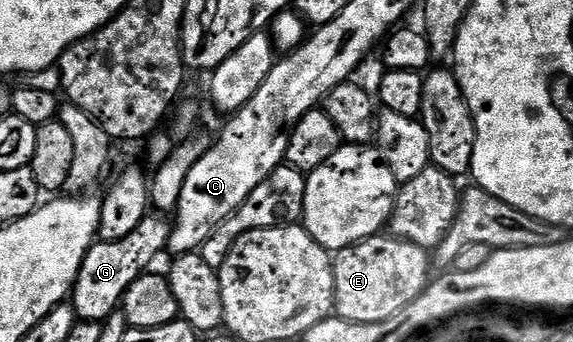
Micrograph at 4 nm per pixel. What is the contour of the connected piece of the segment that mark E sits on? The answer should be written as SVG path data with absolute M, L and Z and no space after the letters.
M378 233L336 252L333 259L336 318L352 323L378 323L407 309L431 282L429 255L426 248L398 239L392 233Z

